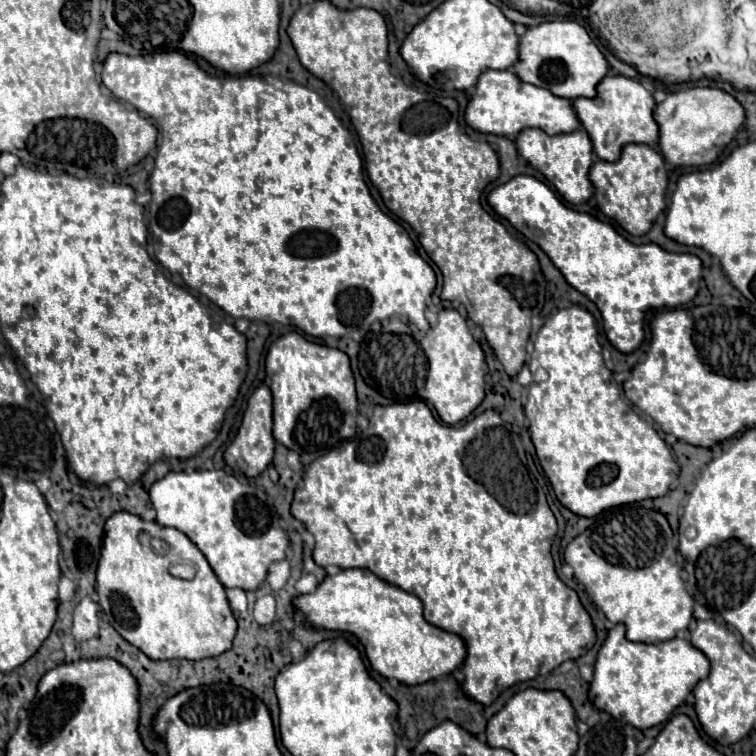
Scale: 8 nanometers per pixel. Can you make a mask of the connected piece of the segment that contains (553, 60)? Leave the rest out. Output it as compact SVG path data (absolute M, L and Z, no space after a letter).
M545 22L529 28L521 36L519 62L513 68L523 82L549 88L557 96L575 100L597 96L597 84L607 76L609 62L581 24Z

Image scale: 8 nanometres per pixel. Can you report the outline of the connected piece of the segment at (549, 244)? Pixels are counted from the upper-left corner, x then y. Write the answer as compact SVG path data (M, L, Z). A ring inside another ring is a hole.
M519 174L515 178L511 178L509 182L491 190L491 194L487 196L487 202L499 216L507 218L525 238L537 242L543 248L543 252L551 258L551 262L561 270L565 280L597 304L597 308L603 316L603 328L605 328L609 342L625 354L629 354L641 346L643 336L645 336L643 320L649 310L675 308L675 306L687 304L689 300L695 298L695 294L699 290L703 266L695 254L667 252L657 244L641 244L641 246L631 244L611 224L601 222L585 212L567 208L547 184L543 184L541 180L537 180L533 176Z

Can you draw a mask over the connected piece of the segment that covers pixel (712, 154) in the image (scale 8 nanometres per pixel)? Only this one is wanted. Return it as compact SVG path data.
M687 88L669 94L663 102L655 106L655 120L659 124L659 150L663 158L673 166L707 166L713 164L723 148L733 140L731 136L739 132L745 120L743 106L727 92L719 88Z

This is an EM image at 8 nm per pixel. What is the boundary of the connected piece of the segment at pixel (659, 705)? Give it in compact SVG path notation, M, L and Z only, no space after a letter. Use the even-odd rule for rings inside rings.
M625 626L609 630L595 662L595 676L589 698L611 716L623 716L635 728L651 728L665 722L671 712L685 702L695 684L709 676L709 660L685 638L673 638L657 644L631 642L625 638Z

